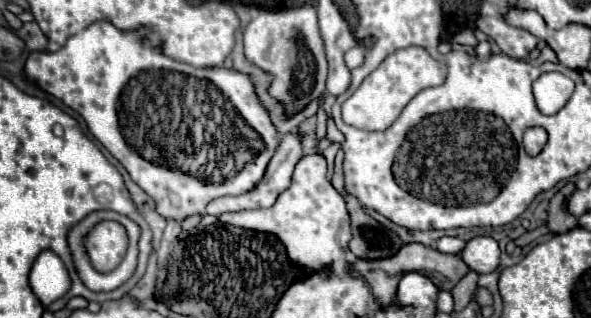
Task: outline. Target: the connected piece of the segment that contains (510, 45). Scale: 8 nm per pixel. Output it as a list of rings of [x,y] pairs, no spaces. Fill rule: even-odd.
[[[479,17],[477,29],[481,29],[485,35],[489,35],[497,47],[509,55],[521,59],[527,59],[527,55],[537,47],[537,37],[531,35],[525,29],[517,29],[507,25],[501,17]]]

